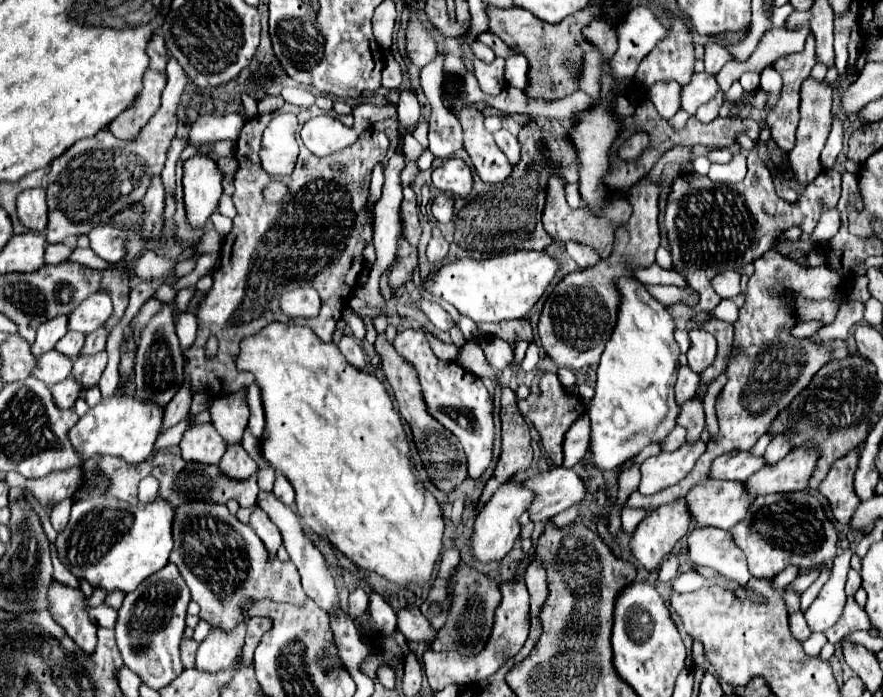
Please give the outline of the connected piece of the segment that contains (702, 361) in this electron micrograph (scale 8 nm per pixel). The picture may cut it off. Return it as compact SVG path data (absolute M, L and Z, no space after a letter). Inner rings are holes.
M693 329L689 333L691 339L691 349L687 353L689 359L689 367L699 373L703 371L703 367L709 367L717 355L717 341L711 333L707 333L705 329Z

